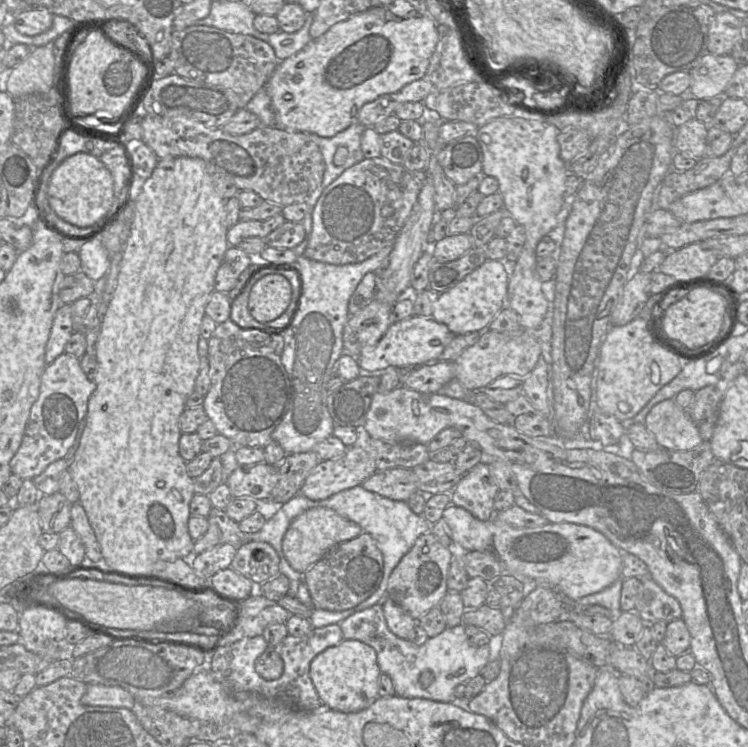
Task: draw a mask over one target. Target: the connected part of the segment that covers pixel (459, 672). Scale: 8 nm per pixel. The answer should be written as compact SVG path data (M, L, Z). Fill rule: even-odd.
M381 604L356 612L338 625L344 639L358 640L376 651L380 671L391 678L395 694L403 698L453 702L456 698L455 688L479 676L483 668L496 659L493 638L489 645L475 646L469 641L464 624L447 627L439 635L429 637L421 646L399 638L388 628ZM424 671L432 671L434 674L434 681L427 688L423 688L419 683L419 677Z

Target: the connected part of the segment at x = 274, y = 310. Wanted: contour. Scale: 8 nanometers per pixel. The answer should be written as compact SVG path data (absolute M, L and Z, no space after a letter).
M268 274L252 287L249 312L261 323L277 319L288 307L292 298L290 282L282 275Z

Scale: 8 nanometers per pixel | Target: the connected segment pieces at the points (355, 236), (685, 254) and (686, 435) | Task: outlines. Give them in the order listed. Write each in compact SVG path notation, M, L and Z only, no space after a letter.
M380 156L377 158L364 159L345 170L338 178L336 178L329 186L327 186L319 197L312 214L312 232L304 255L311 260L324 262L334 265L344 265L362 262L374 254L378 253L387 245L394 245L395 239L404 225L406 219L410 215L414 204L417 201L421 187L414 181L410 171L403 165L394 164L388 159Z
M692 243L675 251L669 251L658 271L674 277L675 282L685 282L704 276L719 259L718 255Z
M674 399L664 400L656 404L645 419L647 430L655 437L660 448L670 451L688 451L699 446L703 439L697 425L687 410L681 408Z

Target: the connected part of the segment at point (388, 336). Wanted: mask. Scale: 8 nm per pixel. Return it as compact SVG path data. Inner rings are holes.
M412 315L392 323L372 350L366 350L357 357L358 365L365 371L386 368L415 369L439 361L439 356L454 336L445 324L437 322L432 317Z

